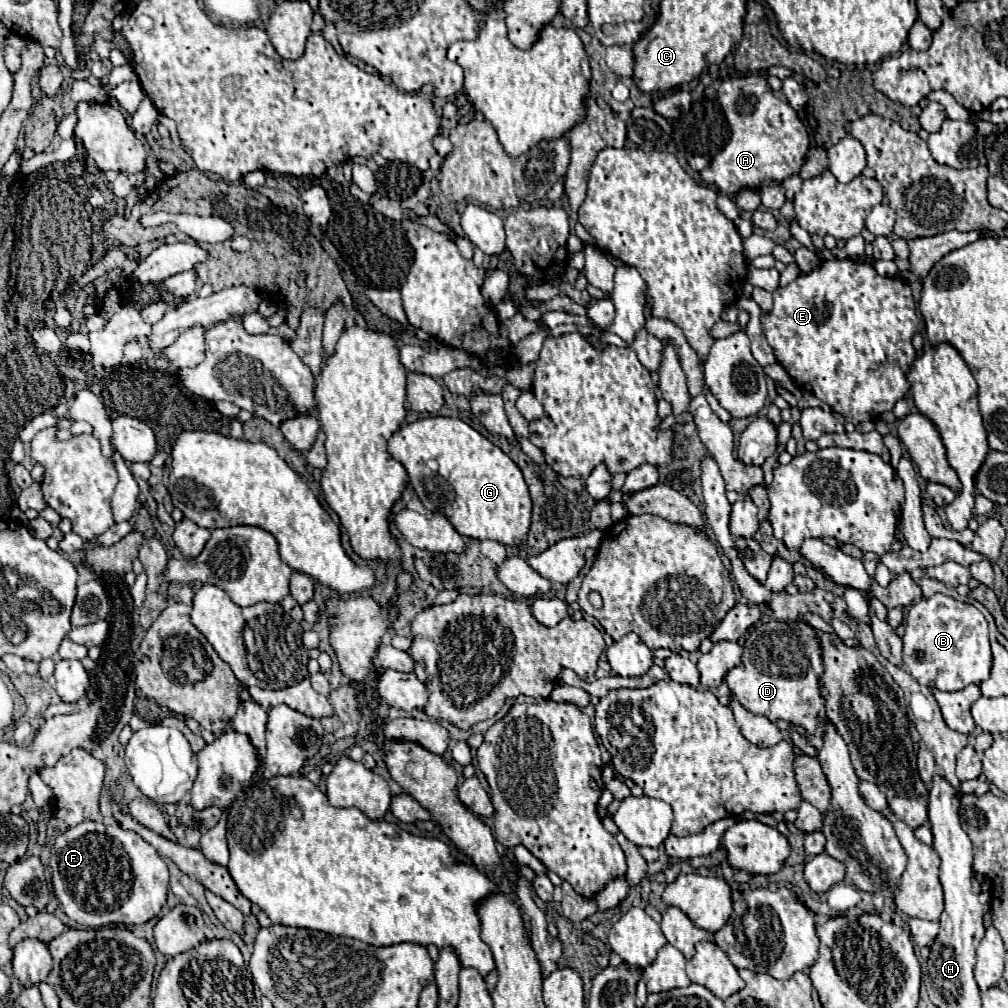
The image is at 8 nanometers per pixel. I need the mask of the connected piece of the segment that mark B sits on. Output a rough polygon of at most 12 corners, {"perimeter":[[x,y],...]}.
{"perimeter":[[939,593],[913,603],[903,661],[959,691],[992,666],[987,621]]}

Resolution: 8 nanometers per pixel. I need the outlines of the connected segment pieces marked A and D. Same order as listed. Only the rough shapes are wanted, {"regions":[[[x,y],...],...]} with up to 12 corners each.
{"regions":[[[761,75],[725,79],[731,139],[701,183],[737,195],[799,175],[809,135]],[[801,621],[755,623],[735,699],[821,735],[823,661]]]}

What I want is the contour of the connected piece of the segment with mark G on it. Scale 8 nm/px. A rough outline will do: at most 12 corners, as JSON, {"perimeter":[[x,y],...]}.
{"perimeter":[[461,419],[389,439],[459,535],[527,541],[521,469]]}

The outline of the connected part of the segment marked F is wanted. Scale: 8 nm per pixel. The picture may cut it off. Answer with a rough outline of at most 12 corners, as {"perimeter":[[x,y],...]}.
{"perimeter":[[119,825],[55,837],[49,871],[79,925],[159,917],[169,871]]}

